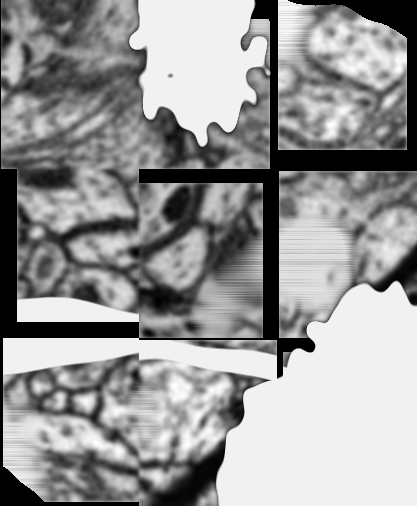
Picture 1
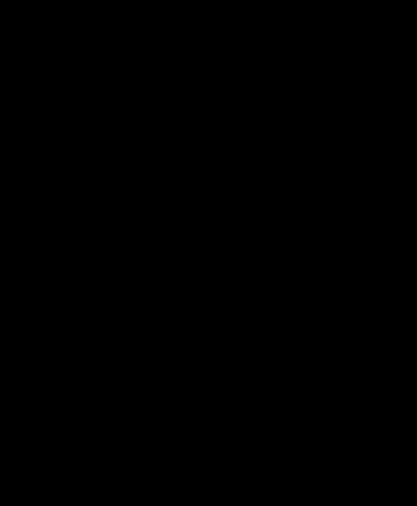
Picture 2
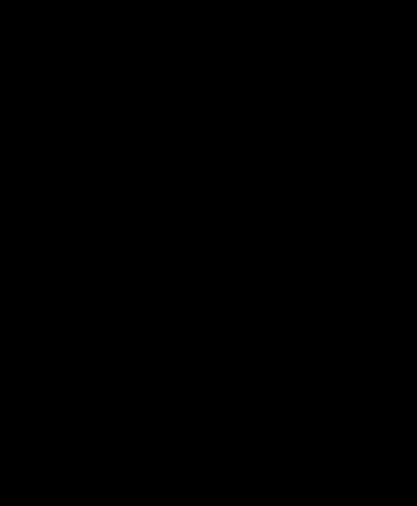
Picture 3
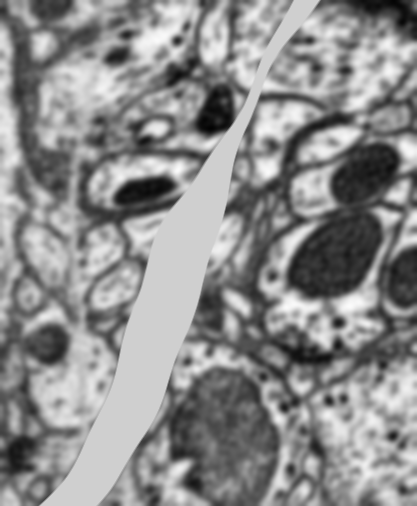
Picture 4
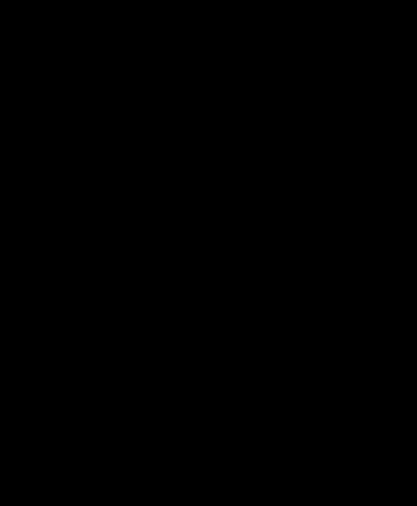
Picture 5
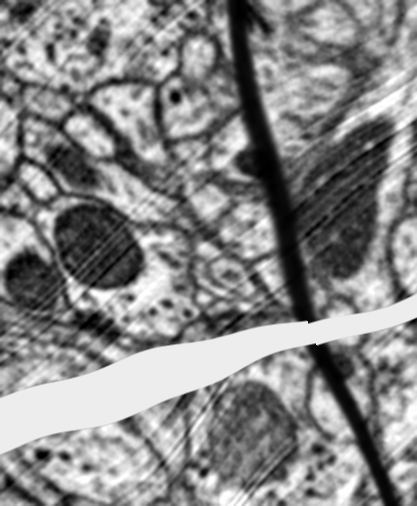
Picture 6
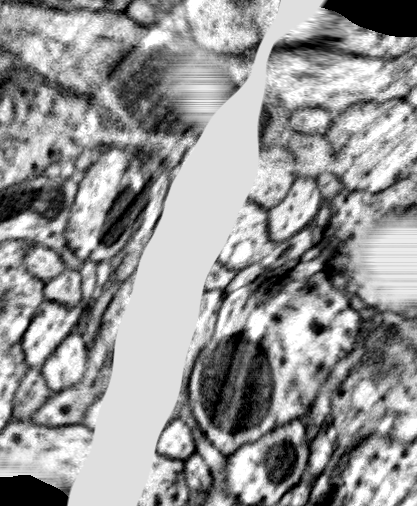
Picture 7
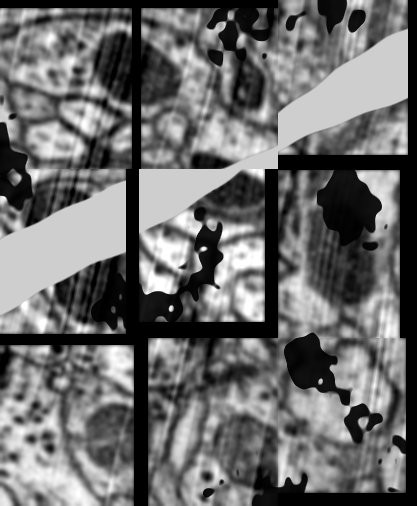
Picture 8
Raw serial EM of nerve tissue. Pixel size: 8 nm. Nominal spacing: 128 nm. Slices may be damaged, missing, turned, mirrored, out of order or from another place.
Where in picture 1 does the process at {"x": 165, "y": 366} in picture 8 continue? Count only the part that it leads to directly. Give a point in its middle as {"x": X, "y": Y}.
{"x": 190, "y": 409}

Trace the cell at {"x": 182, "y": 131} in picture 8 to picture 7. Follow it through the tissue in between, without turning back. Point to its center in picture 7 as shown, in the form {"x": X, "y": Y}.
{"x": 43, "y": 261}

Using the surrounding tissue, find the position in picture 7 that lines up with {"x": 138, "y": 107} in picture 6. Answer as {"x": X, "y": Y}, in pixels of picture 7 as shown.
{"x": 48, "y": 310}

